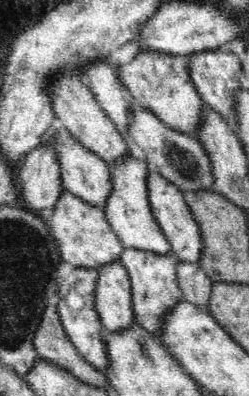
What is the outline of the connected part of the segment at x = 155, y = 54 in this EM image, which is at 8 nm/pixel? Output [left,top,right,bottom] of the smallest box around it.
[115,49,206,135]

